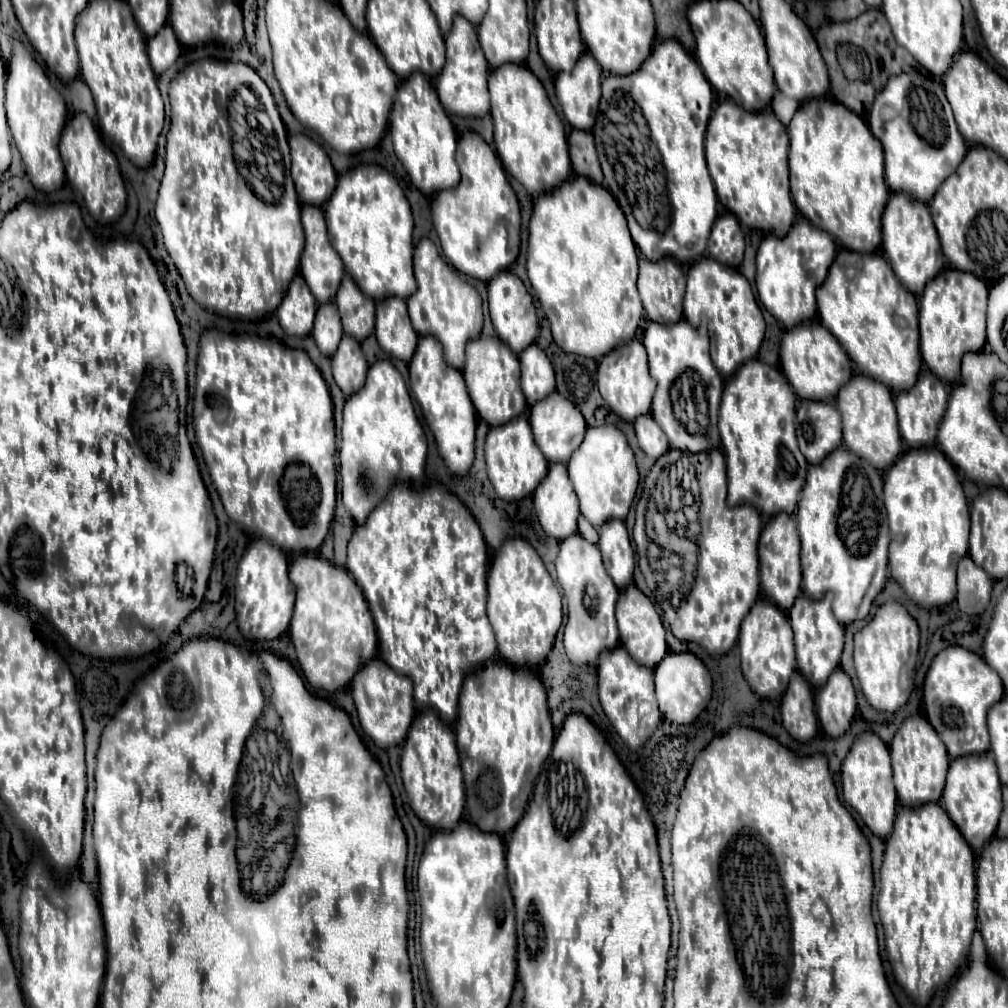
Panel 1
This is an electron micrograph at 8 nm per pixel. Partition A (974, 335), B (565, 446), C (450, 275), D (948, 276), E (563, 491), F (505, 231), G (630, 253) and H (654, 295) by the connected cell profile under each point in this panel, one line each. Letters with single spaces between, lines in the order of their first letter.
A D
B
C
E
F
G
H

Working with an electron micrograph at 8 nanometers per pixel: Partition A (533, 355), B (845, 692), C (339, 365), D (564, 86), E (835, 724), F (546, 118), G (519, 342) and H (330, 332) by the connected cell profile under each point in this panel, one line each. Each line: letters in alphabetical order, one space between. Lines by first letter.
A
B E
C
D
F
G
H

